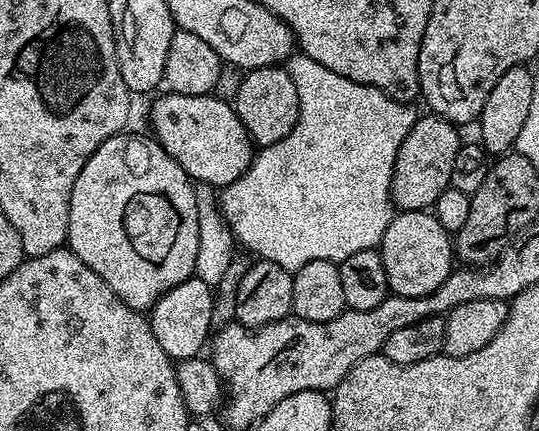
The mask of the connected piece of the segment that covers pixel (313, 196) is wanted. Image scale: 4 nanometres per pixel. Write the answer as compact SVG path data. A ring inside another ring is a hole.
M302 52L292 54L287 59L285 68L289 72L289 80L293 80L293 85L297 87L299 123L295 125L289 136L285 136L285 140L272 146L262 147L254 155L249 169L240 178L233 180L233 184L222 187L217 201L219 211L223 213L223 220L231 229L231 235L244 251L258 256L264 262L281 264L281 268L294 272L300 270L305 264L309 264L309 260L329 260L338 264L344 262L349 256L353 256L353 252L365 252L378 247L379 241L385 236L385 228L389 228L393 217L391 182L395 178L395 161L405 136L409 136L409 128L413 128L417 111L414 110L416 108L414 105L393 100L377 88L357 84L345 76L337 76L337 72L325 68L325 64L317 64L317 60L305 56Z

